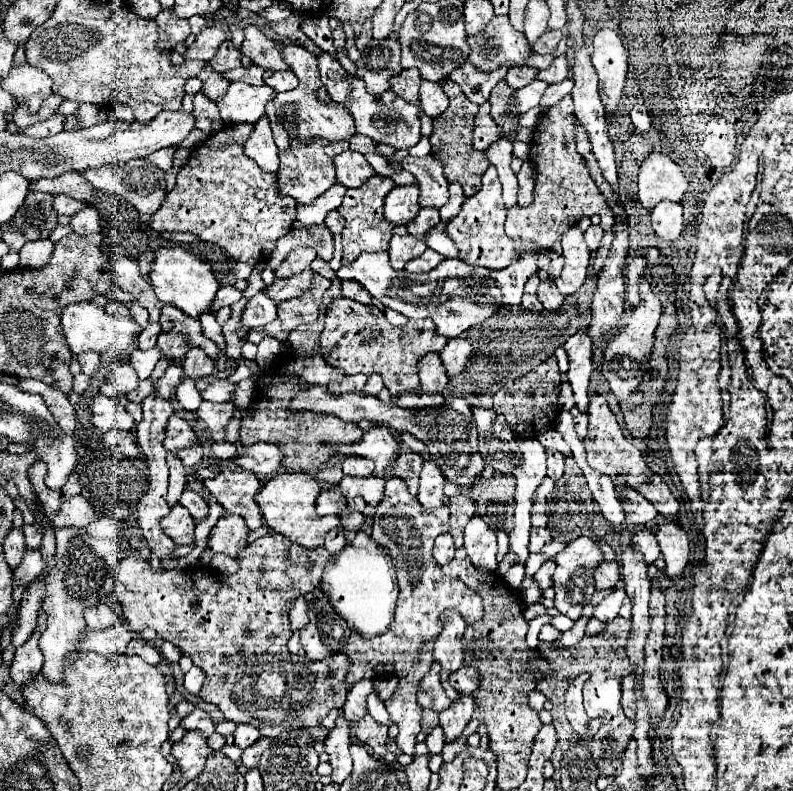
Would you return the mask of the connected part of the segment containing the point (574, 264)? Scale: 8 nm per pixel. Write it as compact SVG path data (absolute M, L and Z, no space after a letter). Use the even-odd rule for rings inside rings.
M570 227L562 235L562 257L564 257L564 267L560 275L554 279L558 291L566 297L576 293L576 289L584 283L586 279L586 269L590 263L590 249L584 241L584 233L580 227Z

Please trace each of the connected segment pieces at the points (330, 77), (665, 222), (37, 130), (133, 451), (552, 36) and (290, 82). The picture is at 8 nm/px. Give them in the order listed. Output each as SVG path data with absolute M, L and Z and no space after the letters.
M322 53L318 57L320 63L320 77L324 87L328 89L328 95L332 97L332 101L340 101L344 105L348 105L348 111L354 117L356 123L356 133L362 133L374 141L386 143L394 149L410 149L420 141L420 115L416 105L400 99L396 93L392 93L390 89L384 95L372 95L366 91L364 81L360 81L354 75L348 75L344 71L344 67L338 63L338 59L330 57L328 53Z
M663 200L650 212L655 235L664 241L674 241L684 229L684 218L680 217L683 207L679 202Z
M58 113L58 115L52 115L50 119L46 119L42 123L26 127L24 133L30 135L30 137L50 137L50 135L56 135L64 129L64 121L66 121L66 117Z
M110 429L102 437L104 437L104 445L108 445L112 453L124 453L124 457L128 459L136 459L136 457L144 459L142 449L138 447L138 441L132 431Z
M546 31L538 41L532 43L532 51L540 53L540 55L554 53L554 49L556 49L560 39L562 39L562 31Z
M266 71L266 73L264 73L264 83L266 83L268 87L272 87L276 93L282 93L282 91L294 89L294 87L298 85L298 79L296 79L296 75L290 73L290 71L276 71L276 73Z

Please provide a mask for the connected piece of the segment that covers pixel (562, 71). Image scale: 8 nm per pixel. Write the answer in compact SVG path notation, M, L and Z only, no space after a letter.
M560 55L552 61L552 65L548 69L542 69L536 79L552 85L552 83L560 83L568 77L568 61L566 61L566 55Z

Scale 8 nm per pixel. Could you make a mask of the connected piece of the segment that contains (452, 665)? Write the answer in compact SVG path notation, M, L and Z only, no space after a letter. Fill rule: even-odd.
M454 609L444 613L444 625L434 643L434 659L448 671L456 671L462 667L464 651L462 651L462 633L466 629L466 621Z

